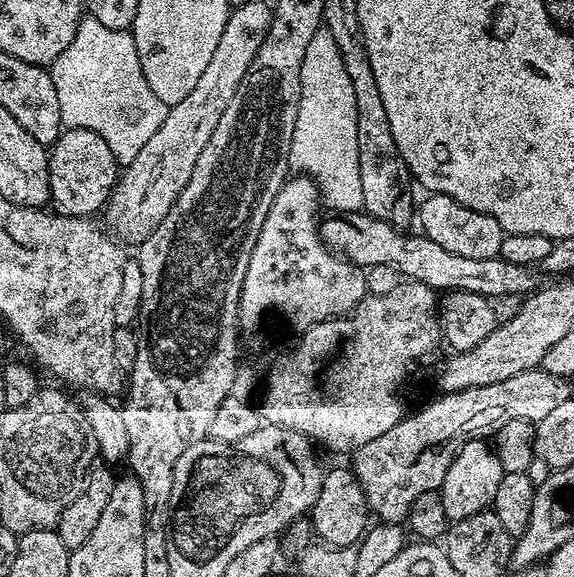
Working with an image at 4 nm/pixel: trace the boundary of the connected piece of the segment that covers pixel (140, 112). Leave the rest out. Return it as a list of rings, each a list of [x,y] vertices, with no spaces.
[[[84,17],[79,21],[76,37],[72,37],[68,49],[64,49],[64,53],[60,53],[60,57],[56,57],[56,61],[49,64],[48,70],[56,85],[56,98],[60,100],[63,128],[92,129],[92,133],[108,141],[108,149],[112,149],[114,160],[120,165],[132,162],[140,149],[148,145],[148,139],[160,129],[160,125],[164,125],[168,108],[160,101],[160,97],[156,97],[156,93],[152,93],[140,69],[136,41],[129,30],[108,29],[94,18]]]

